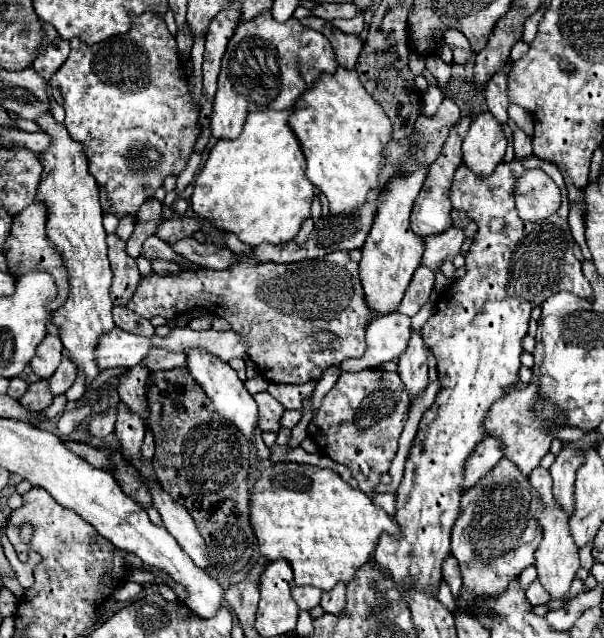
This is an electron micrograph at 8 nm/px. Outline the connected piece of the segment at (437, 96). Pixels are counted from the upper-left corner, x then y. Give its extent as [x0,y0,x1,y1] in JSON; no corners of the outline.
[421,85,445,117]

